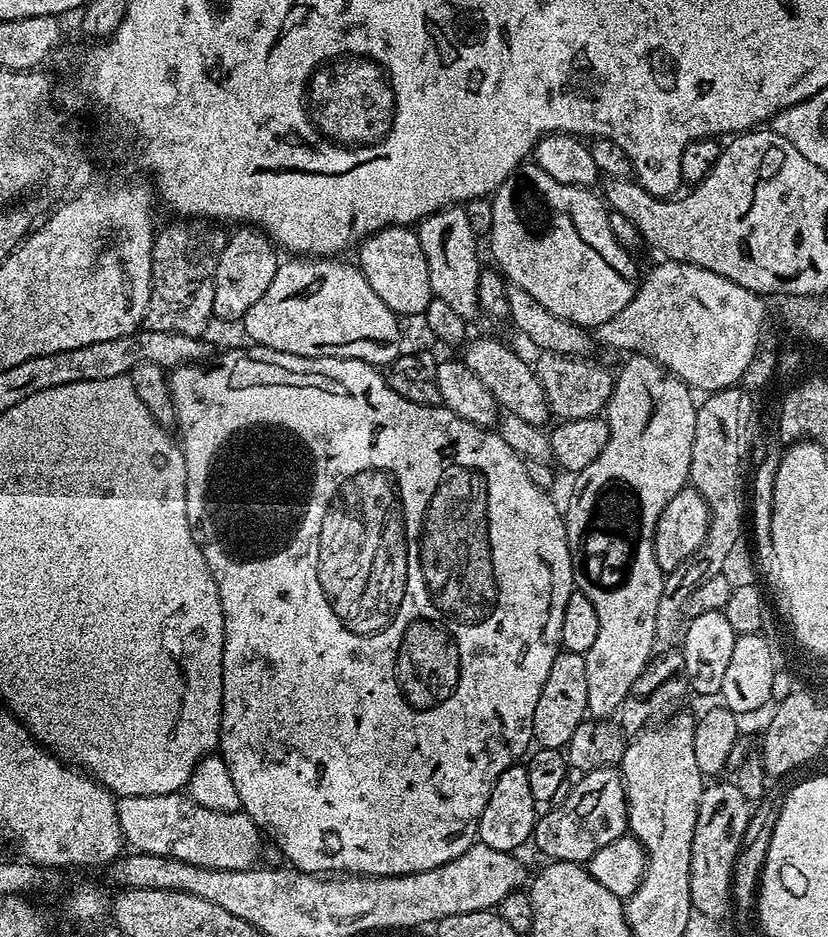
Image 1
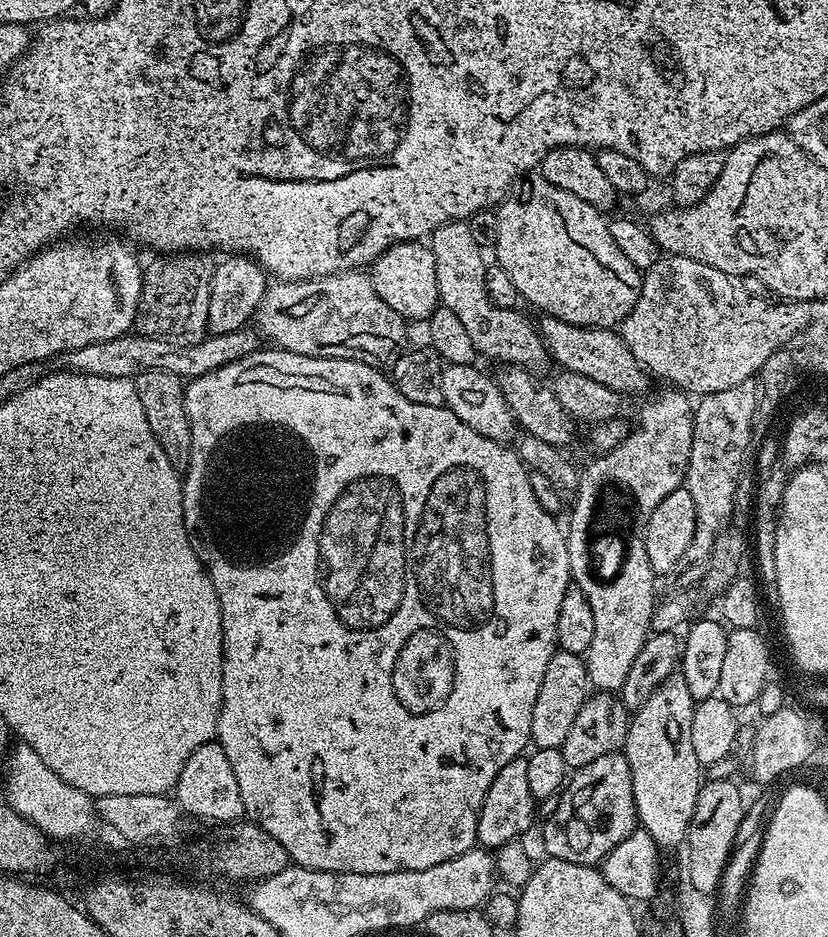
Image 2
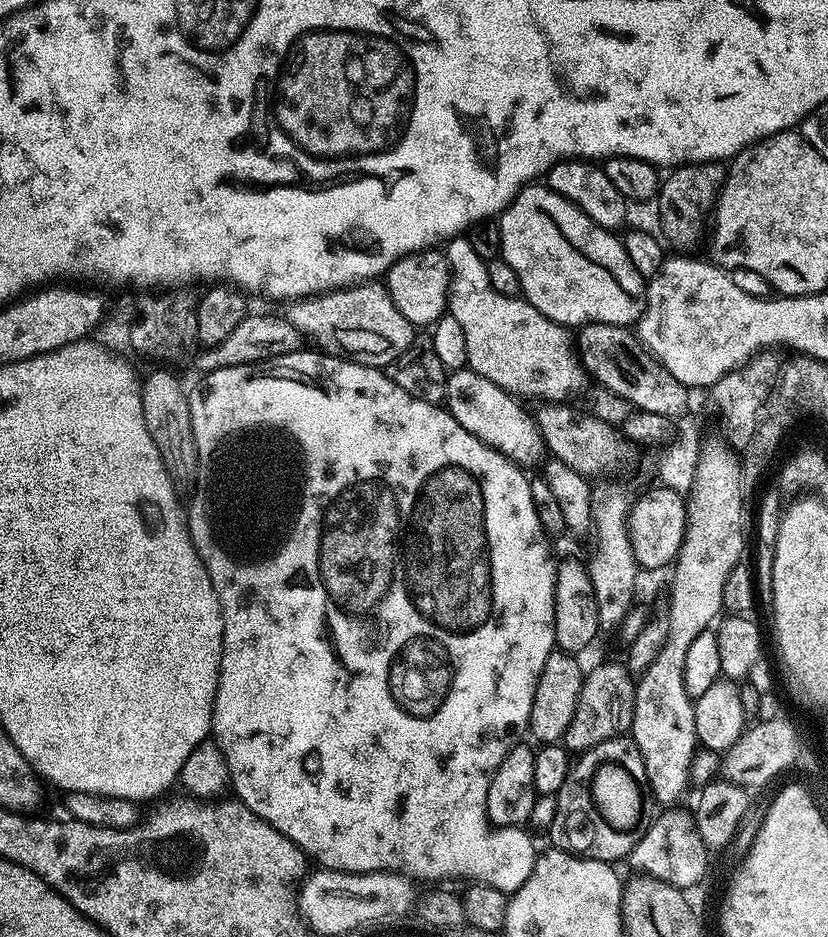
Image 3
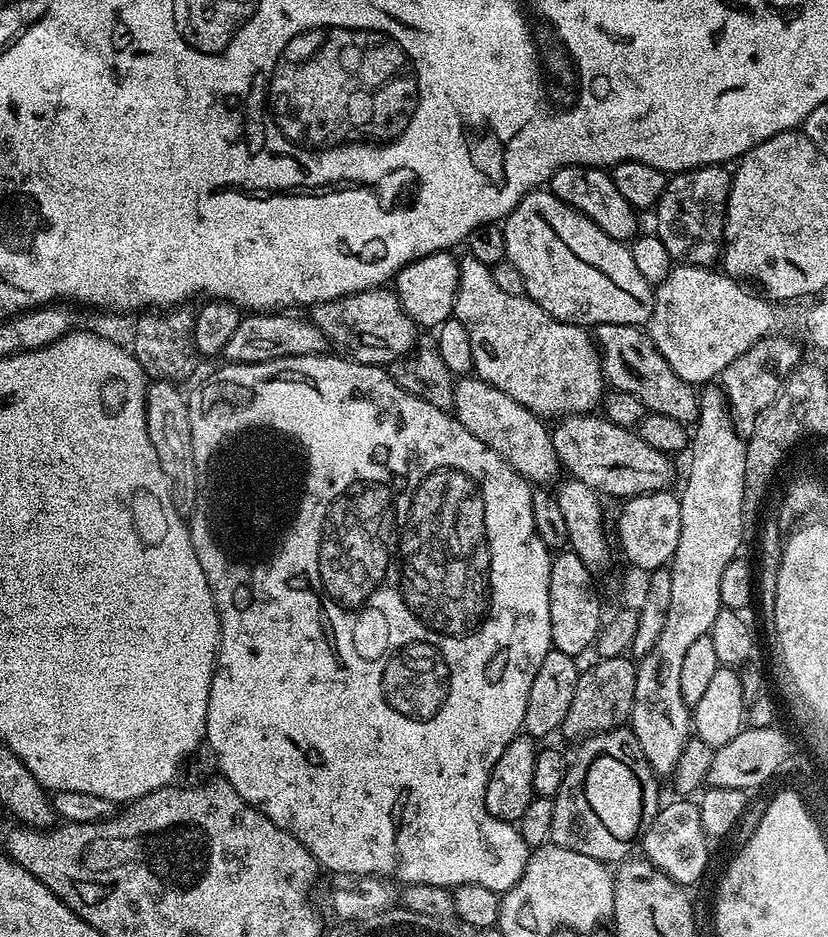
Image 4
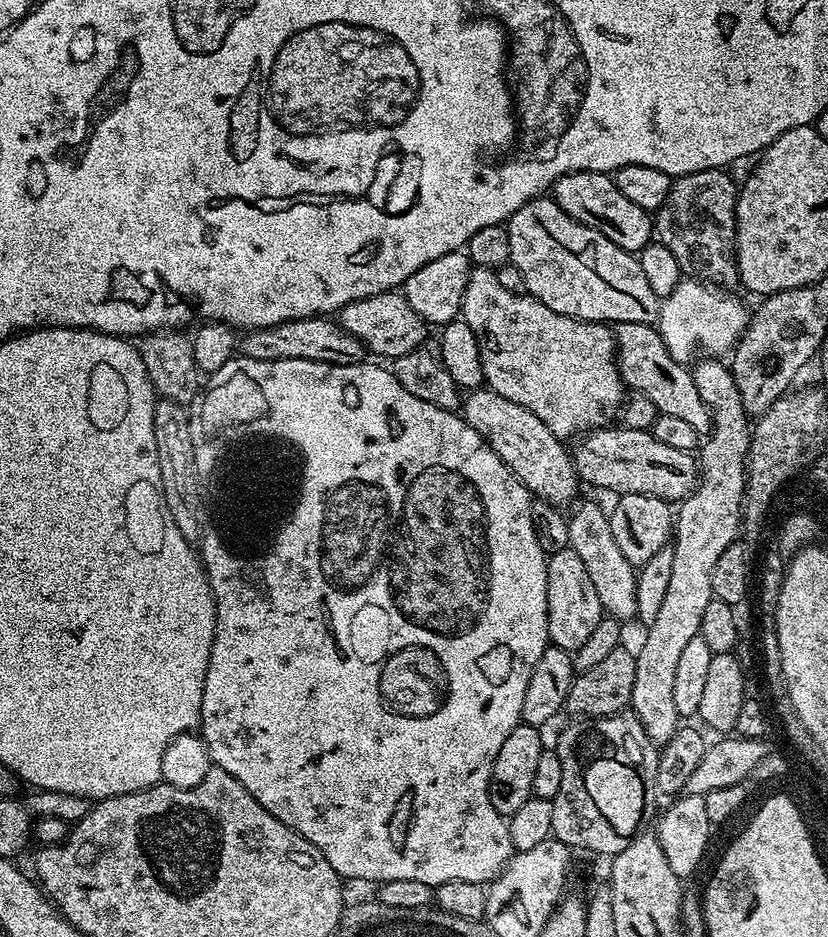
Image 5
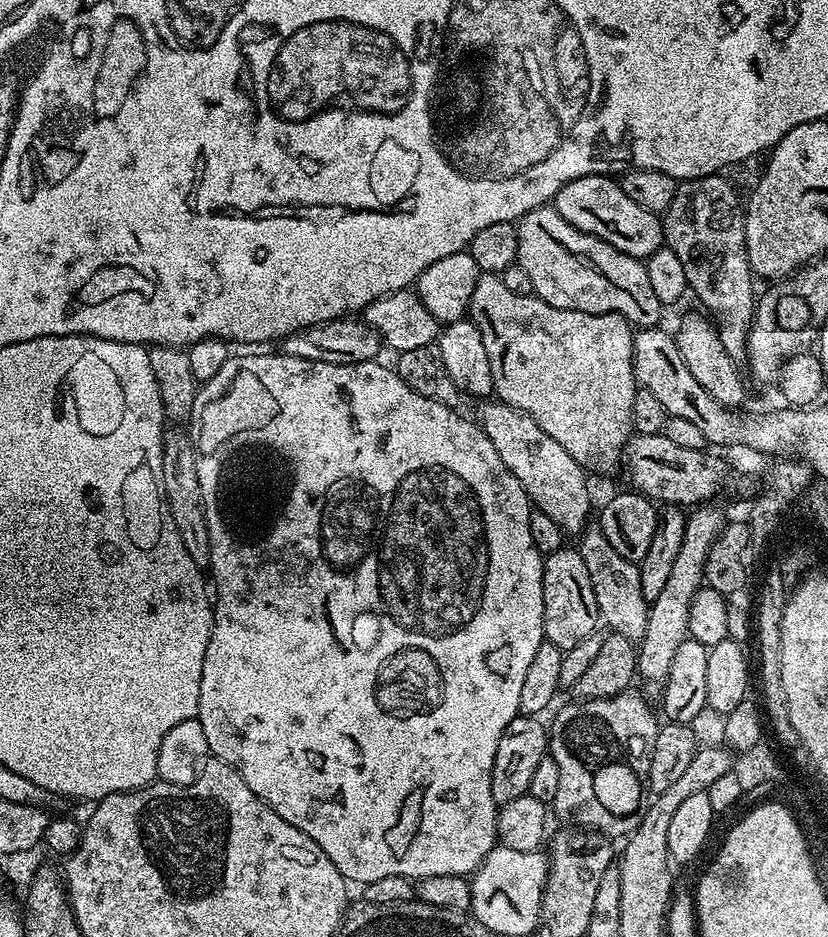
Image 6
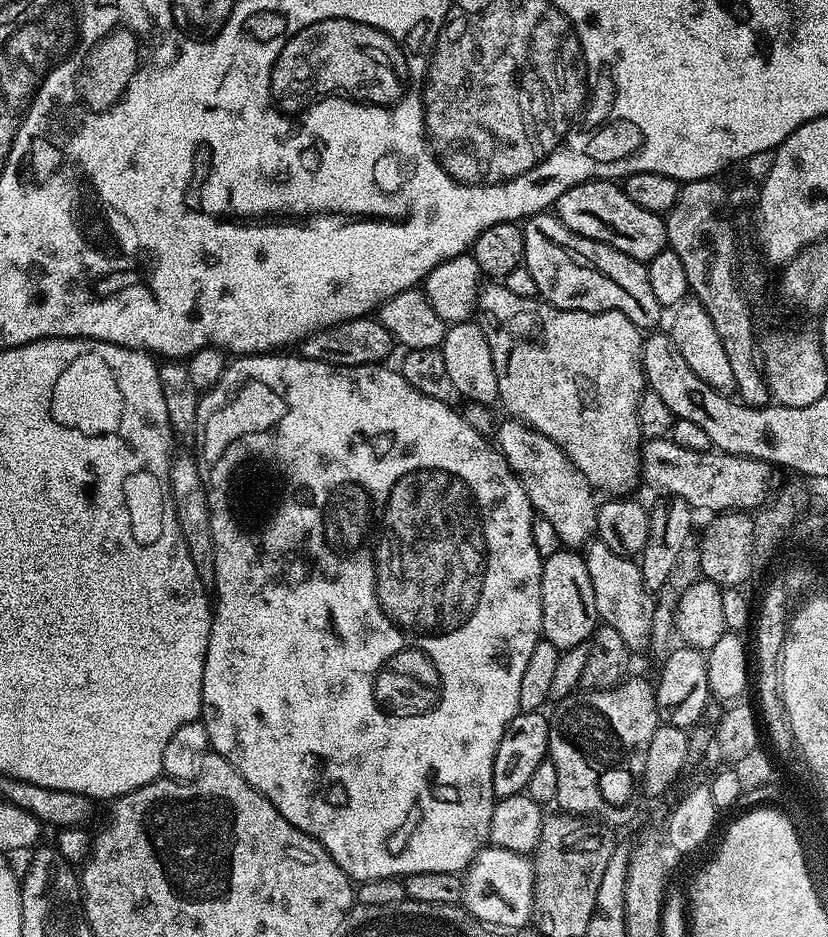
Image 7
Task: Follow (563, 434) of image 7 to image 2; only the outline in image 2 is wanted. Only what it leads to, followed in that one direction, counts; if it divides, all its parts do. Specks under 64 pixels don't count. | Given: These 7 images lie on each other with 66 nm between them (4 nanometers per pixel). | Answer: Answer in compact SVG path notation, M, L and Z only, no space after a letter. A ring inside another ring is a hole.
M449 222L437 228L430 236L430 247L434 254L436 281L440 291L440 304L454 310L470 334L477 353L481 357L501 360L504 366L528 366L546 360L546 347L537 325L532 324L516 308L503 308L488 296L486 263L481 249L472 240L470 226L466 222ZM432 240L432 241L431 241Z

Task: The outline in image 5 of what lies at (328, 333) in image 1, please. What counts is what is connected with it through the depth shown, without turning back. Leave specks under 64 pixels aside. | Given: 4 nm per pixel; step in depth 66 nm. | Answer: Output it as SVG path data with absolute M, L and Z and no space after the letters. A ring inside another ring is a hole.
M396 290L374 294L358 302L350 302L345 308L340 309L338 323L341 328L354 334L354 338L361 340L371 355L373 352L376 356L395 358L419 348L426 340L426 325L423 318L414 314L410 302L406 302L404 295Z

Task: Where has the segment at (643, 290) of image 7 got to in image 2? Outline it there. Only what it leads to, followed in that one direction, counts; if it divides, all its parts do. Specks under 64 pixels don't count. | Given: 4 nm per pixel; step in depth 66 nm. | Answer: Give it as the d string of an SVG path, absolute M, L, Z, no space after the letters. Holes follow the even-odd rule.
M538 174L517 179L514 188L515 191L505 196L495 209L498 234L494 255L495 263L506 270L521 297L541 308L541 313L577 326L612 328L619 325L638 302L642 272L618 250L614 238L610 238L609 217L590 206L590 202L582 202L582 198L570 194L570 190L546 182L546 178Z

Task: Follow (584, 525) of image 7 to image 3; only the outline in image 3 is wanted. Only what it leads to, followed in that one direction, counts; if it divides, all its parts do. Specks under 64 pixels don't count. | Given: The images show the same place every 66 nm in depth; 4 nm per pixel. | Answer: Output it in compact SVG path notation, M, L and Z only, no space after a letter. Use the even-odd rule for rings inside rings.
M465 366L449 371L444 398L449 414L462 427L508 460L528 466L531 460L539 458L540 452L545 451L544 439L540 436L535 417L519 404L521 401L513 393L502 390L502 386L494 386L490 378L482 378L482 374L472 368Z

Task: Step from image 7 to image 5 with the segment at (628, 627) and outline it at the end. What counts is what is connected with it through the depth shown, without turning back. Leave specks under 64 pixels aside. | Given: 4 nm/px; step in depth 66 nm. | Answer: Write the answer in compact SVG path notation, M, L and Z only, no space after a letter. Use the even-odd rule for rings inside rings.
M579 499L573 503L568 517L568 545L585 563L590 582L598 593L601 609L621 622L630 621L637 610L635 567L626 561L611 533L608 512L592 500Z

